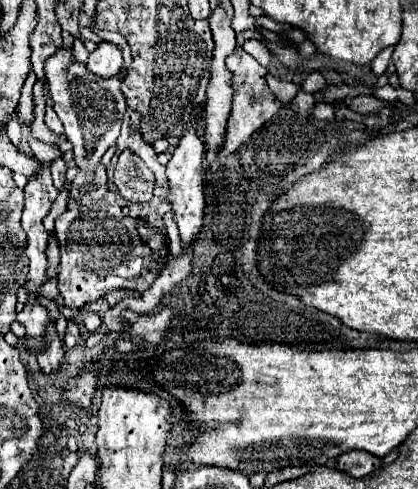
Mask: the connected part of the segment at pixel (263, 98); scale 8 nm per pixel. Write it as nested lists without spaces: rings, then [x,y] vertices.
[[[236,46],[234,54],[230,58],[226,58],[226,68],[234,76],[234,84],[232,84],[234,86],[234,102],[232,102],[232,114],[228,120],[228,128],[226,128],[226,144],[224,144],[222,152],[218,154],[218,162],[210,166],[212,170],[222,166],[230,152],[234,152],[240,144],[244,144],[262,124],[266,124],[282,108],[282,104],[274,98],[274,94],[270,92],[270,88],[266,84],[268,70],[264,66],[260,66],[248,52],[244,52],[242,46]]]

